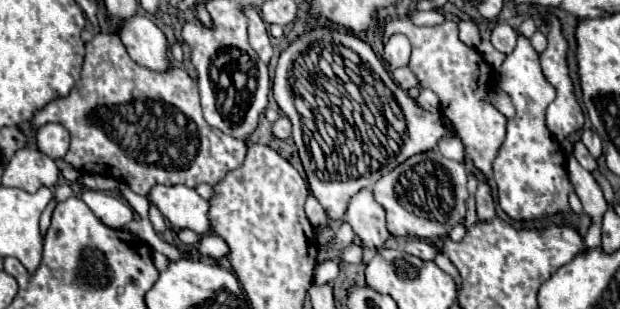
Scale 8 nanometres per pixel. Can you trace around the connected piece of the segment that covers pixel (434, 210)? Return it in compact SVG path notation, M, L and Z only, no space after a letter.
M438 150L422 152L398 164L392 172L382 176L374 186L374 198L384 206L388 230L396 238L416 236L424 240L444 238L450 228L466 216L466 166L440 156Z

